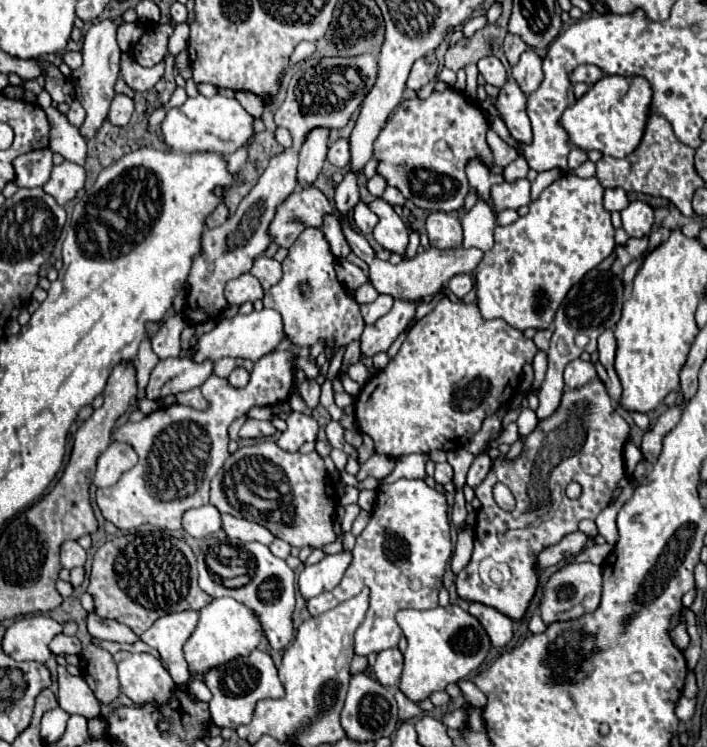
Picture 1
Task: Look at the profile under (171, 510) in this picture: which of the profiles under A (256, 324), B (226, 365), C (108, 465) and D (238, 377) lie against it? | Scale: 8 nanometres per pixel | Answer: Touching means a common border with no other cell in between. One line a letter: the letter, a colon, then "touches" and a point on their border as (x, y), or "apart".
A: touches (264, 355)
B: touches (219, 376)
C: touches (129, 468)
D: touches (237, 386)

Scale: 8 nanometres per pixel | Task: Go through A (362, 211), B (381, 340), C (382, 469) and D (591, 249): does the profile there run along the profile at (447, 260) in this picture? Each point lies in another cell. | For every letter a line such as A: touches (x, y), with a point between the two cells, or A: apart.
A: touches (361, 233)
B: touches (407, 300)
C: apart
D: touches (479, 262)

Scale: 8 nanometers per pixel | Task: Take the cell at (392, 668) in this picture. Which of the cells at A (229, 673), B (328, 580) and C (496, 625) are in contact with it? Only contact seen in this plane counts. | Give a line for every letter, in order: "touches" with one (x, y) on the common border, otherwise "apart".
A: apart
B: apart
C: apart

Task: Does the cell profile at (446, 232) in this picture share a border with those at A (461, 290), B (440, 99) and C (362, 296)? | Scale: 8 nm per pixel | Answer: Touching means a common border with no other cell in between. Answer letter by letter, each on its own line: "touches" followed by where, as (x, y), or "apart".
A: apart
B: touches (441, 210)
C: apart

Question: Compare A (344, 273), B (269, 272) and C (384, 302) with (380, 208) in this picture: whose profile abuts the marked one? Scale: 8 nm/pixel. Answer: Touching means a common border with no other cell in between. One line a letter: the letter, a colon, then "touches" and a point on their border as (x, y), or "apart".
A: apart
B: apart
C: apart

